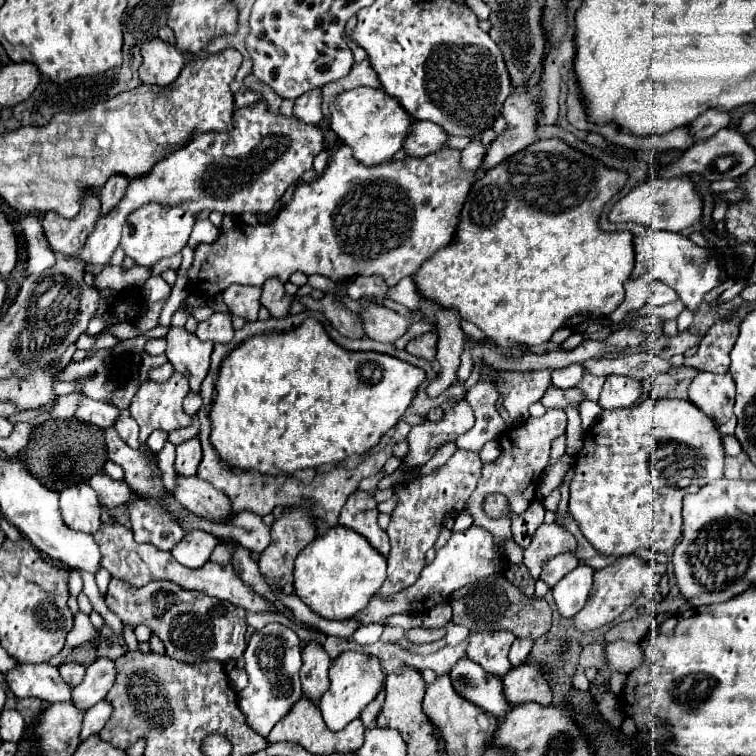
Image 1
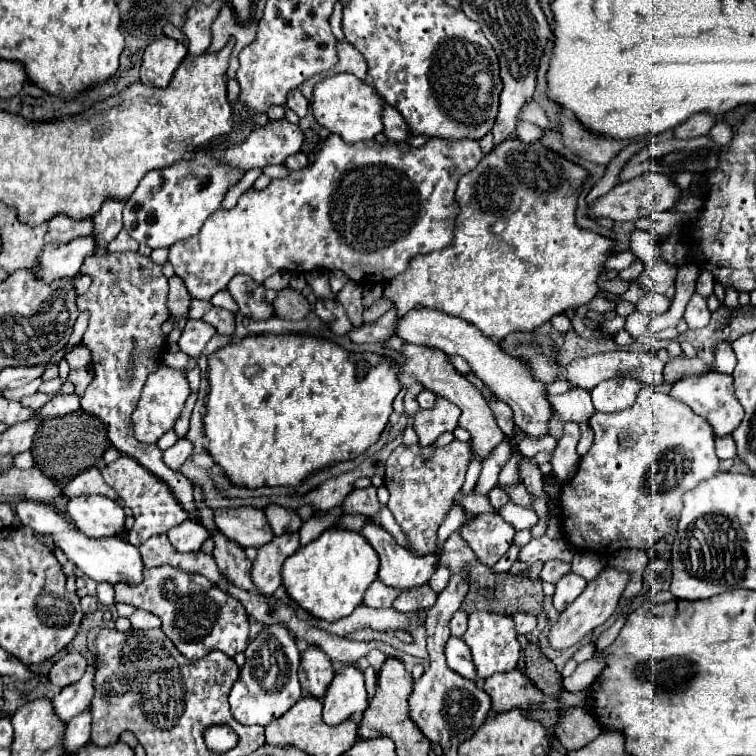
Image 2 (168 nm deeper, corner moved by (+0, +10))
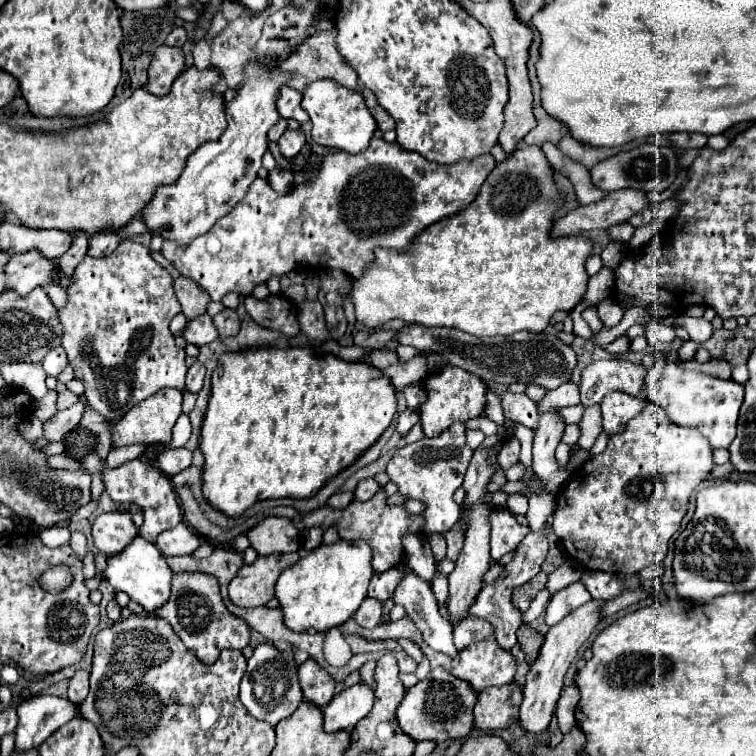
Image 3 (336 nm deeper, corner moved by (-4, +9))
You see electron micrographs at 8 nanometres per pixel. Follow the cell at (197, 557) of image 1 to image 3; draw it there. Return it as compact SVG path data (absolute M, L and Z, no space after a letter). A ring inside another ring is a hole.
M179 523L177 527L163 531L157 539L157 547L165 555L191 555L199 545L201 537L185 523Z

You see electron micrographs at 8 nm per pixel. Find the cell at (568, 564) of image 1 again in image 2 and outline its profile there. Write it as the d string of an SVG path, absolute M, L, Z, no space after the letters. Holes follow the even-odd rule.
M549 560L545 562L543 570L541 570L541 580L543 582L551 582L555 584L557 580L561 580L565 574L571 572L571 564L563 562L563 560Z

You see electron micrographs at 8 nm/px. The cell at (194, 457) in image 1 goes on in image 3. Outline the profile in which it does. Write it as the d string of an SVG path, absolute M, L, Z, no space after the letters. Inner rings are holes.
M181 447L181 449L165 449L161 455L159 455L159 469L163 471L163 475L167 477L173 477L177 475L179 471L187 469L191 465L191 451Z

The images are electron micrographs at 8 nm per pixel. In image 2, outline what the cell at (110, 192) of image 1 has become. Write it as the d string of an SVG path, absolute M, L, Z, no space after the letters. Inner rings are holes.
M107 200L99 214L93 218L93 238L97 238L97 248L107 248L109 242L121 232L123 202Z

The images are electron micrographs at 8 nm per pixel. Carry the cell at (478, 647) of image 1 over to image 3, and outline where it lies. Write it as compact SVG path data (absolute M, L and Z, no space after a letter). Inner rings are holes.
M495 635L463 649L459 661L451 669L453 675L469 681L477 693L491 685L511 683L515 671L517 671L515 655L511 651L501 649L495 641Z

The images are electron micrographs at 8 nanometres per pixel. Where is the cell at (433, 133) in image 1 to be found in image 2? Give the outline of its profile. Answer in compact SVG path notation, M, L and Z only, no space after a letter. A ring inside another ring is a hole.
M383 104L381 118L383 118L383 126L385 126L385 128L383 128L383 134L385 134L389 140L405 142L405 138L409 136L409 126L407 126L405 120L401 118L401 114L397 114L397 110L393 110L393 106Z

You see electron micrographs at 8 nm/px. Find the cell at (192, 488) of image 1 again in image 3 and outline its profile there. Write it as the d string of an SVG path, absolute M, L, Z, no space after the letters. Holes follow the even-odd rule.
M265 517L253 529L247 531L247 539L259 555L301 549L299 531L287 517Z

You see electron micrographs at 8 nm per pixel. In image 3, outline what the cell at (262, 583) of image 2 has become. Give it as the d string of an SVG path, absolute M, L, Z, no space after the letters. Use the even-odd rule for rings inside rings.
M273 553L273 555L265 555L265 557L257 557L255 563L251 565L243 565L241 571L237 573L237 577L231 581L229 585L229 597L235 605L241 607L259 607L259 605L267 605L273 597L275 597L275 583L281 575L283 569L291 567L293 563L297 563L299 553Z

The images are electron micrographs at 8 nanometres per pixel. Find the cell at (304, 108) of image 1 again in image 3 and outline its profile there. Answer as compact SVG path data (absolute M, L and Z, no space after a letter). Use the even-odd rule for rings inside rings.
M283 87L281 89L281 99L277 101L279 115L285 117L285 119L297 119L299 123L305 123L309 119L309 115L301 107L301 99L303 99L301 91L295 91L291 87Z

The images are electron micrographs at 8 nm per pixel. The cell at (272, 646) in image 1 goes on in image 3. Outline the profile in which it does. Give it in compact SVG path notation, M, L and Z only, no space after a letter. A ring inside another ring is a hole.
M261 643L255 647L253 657L247 661L247 671L241 679L239 699L247 707L249 715L271 723L273 727L289 717L303 701L303 691L297 681L297 663L293 651L281 651L273 643Z

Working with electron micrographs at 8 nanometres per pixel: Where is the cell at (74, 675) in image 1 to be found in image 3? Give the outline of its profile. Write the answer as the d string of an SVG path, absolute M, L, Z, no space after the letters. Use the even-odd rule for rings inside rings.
M79 669L79 671L69 679L67 695L69 695L69 699L71 699L75 705L79 705L79 703L85 699L87 693L89 693L89 671Z

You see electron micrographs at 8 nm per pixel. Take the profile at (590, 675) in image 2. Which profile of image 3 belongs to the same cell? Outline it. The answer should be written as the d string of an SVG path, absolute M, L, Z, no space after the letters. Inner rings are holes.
M573 683L573 685L569 685L569 687L565 687L565 689L561 691L561 697L559 697L557 709L555 709L555 717L557 717L559 729L561 729L563 733L567 733L567 731L573 727L573 723L575 723L573 711L575 711L577 703L579 703L579 689L577 689L577 685Z

